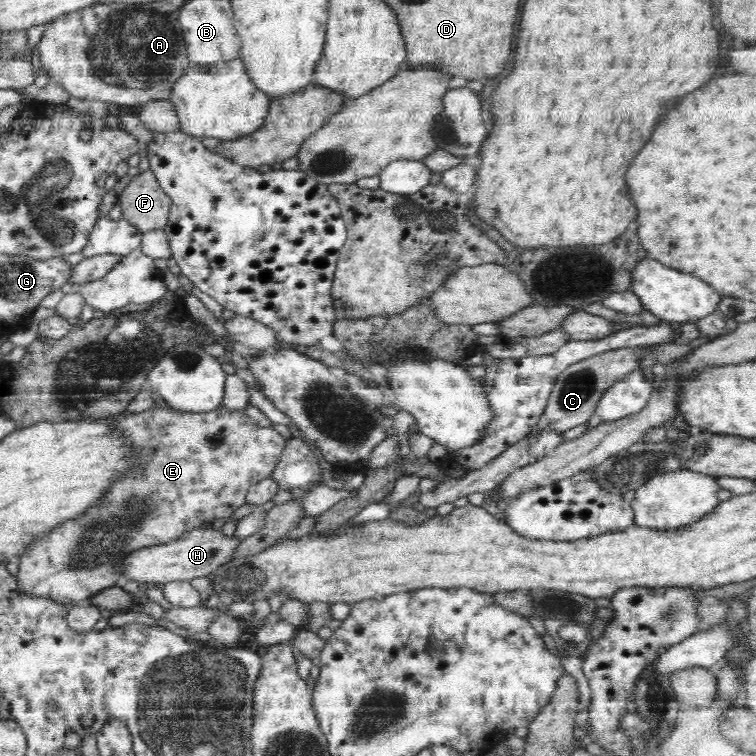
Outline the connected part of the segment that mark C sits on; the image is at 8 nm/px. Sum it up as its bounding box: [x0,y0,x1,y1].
[537,347,638,432]

